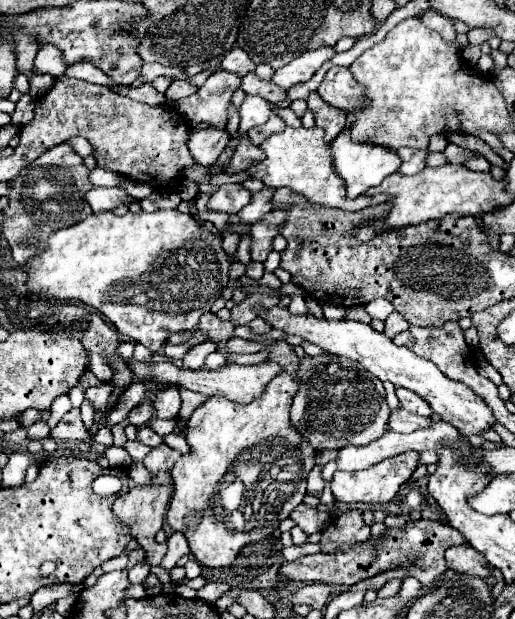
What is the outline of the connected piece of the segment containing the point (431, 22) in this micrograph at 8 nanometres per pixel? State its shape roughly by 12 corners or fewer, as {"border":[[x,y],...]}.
{"border":[[434,10],[420,14],[428,28],[454,42],[452,20]]}

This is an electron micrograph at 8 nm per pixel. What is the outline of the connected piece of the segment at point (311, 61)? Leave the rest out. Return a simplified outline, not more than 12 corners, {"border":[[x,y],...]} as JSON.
{"border":[[332,48],[306,52],[272,76],[280,88],[308,82],[332,58]]}

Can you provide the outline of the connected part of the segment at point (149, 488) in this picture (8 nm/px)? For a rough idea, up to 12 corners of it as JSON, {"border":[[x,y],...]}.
{"border":[[144,484],[114,500],[114,514],[132,526],[159,566],[167,545],[155,540],[174,484]]}

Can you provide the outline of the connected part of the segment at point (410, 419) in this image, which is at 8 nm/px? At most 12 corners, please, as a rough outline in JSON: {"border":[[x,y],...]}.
{"border":[[404,408],[390,410],[394,432],[414,432],[432,424]]}

